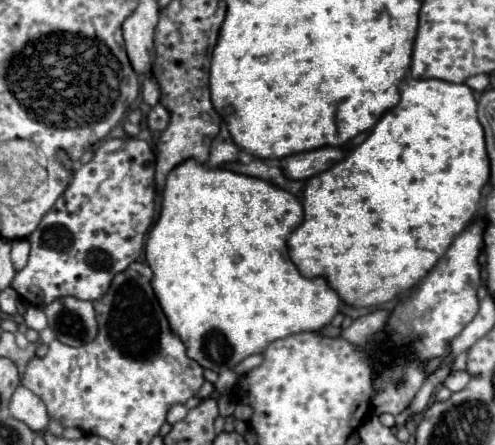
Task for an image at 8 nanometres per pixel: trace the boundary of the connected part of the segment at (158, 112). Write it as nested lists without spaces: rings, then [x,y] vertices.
[[[156,104],[150,112],[148,112],[148,126],[150,130],[164,130],[170,122],[170,112],[162,106],[162,104]]]

